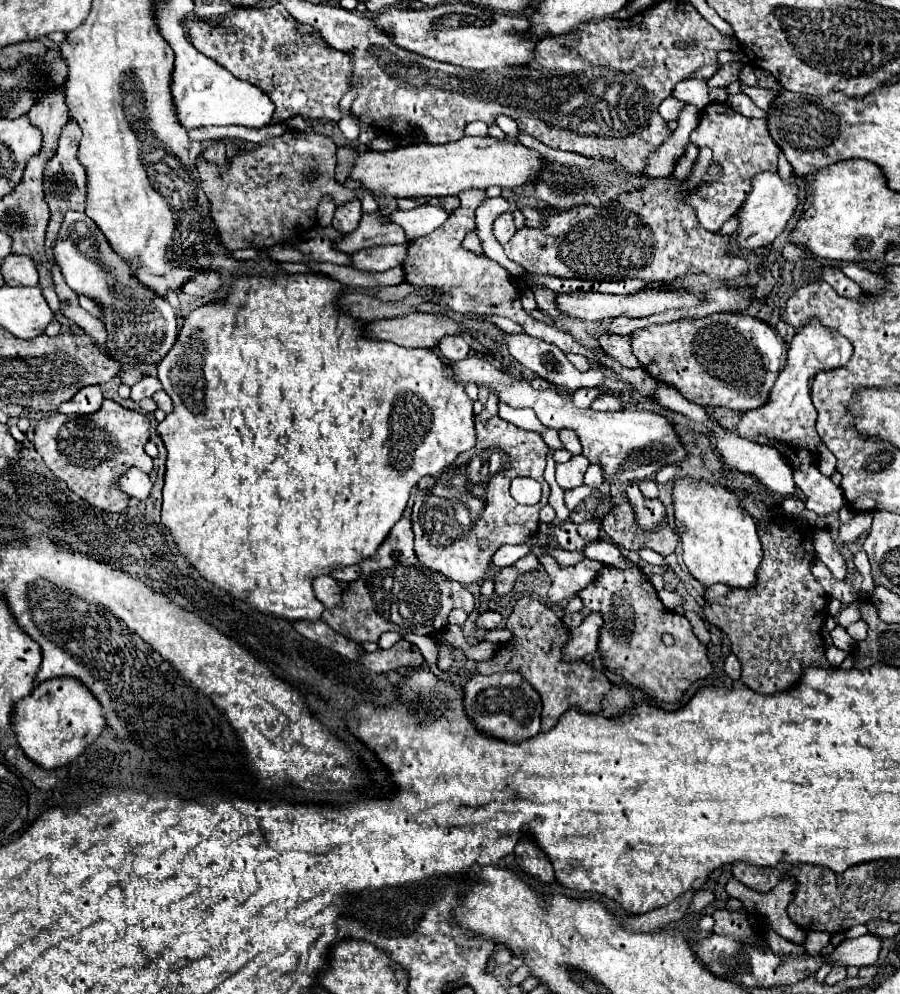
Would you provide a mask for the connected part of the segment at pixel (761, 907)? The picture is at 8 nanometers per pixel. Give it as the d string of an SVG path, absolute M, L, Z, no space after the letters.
M734 878L726 884L728 896L740 900L748 912L758 912L760 916L764 916L764 920L776 934L780 934L786 940L792 940L794 944L804 944L806 930L792 924L786 914L786 906L794 896L792 888L796 888L796 882L790 882L788 878L784 878L772 892L766 894L752 892Z

